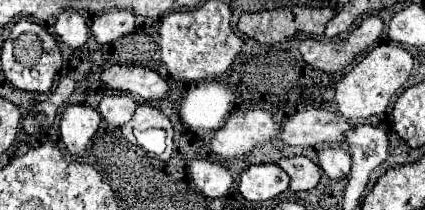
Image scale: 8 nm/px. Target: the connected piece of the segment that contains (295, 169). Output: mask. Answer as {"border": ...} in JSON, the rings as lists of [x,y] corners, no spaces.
{"border":[[[303,155],[281,159],[277,165],[283,171],[287,171],[287,175],[291,177],[291,183],[289,183],[291,191],[307,191],[307,189],[317,187],[319,183],[319,177],[321,177],[319,167]]]}

